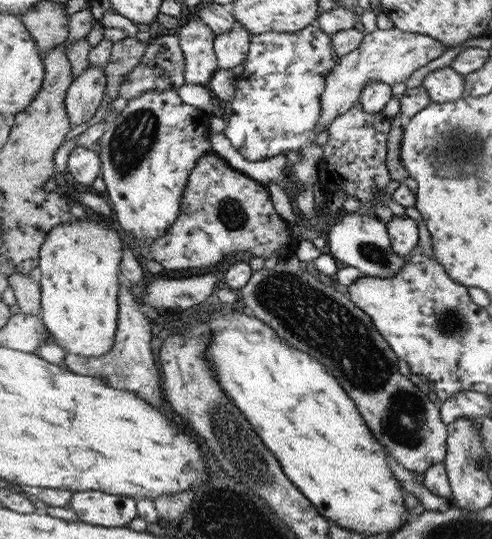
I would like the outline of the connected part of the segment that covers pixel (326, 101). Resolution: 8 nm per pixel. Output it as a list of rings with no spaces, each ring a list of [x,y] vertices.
[[[395,26],[393,29],[377,28],[373,32],[364,33],[361,44],[337,60],[335,70],[327,78],[327,87],[320,97],[321,117],[317,122],[317,134],[323,138],[333,119],[351,110],[353,104],[359,101],[359,96],[369,82],[377,80],[391,87],[399,82],[405,83],[415,70],[439,58],[447,48],[447,44],[425,33],[405,32]]]

